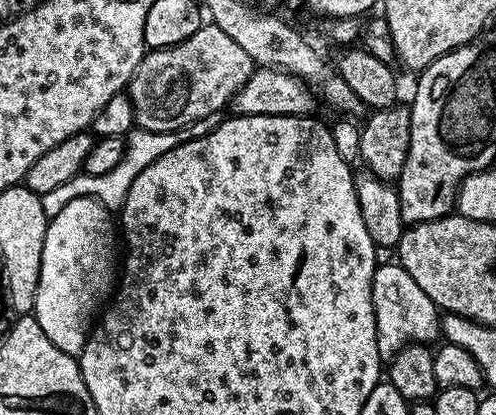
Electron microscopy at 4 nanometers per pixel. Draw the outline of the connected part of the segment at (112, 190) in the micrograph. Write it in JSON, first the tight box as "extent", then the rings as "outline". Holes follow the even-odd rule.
{"extent":[42,115,220,217],"outline":[[[209,115],[203,119],[198,119],[192,125],[181,127],[176,132],[172,131],[144,131],[134,129],[131,130],[128,139],[128,146],[125,148],[125,155],[118,165],[111,172],[104,173],[103,176],[90,176],[88,174],[80,174],[72,181],[68,181],[64,185],[60,185],[60,189],[52,189],[52,193],[42,196],[42,204],[44,205],[44,213],[48,217],[60,213],[60,209],[64,209],[64,205],[68,205],[68,201],[72,201],[76,197],[92,197],[99,199],[105,207],[111,209],[121,208],[122,203],[128,197],[128,189],[132,185],[132,181],[146,168],[155,155],[163,155],[168,153],[168,149],[174,146],[176,139],[179,143],[186,143],[189,139],[195,139],[201,135],[207,135],[212,129],[216,129],[220,119],[218,115]],[[151,143],[154,149],[146,147]]]}

